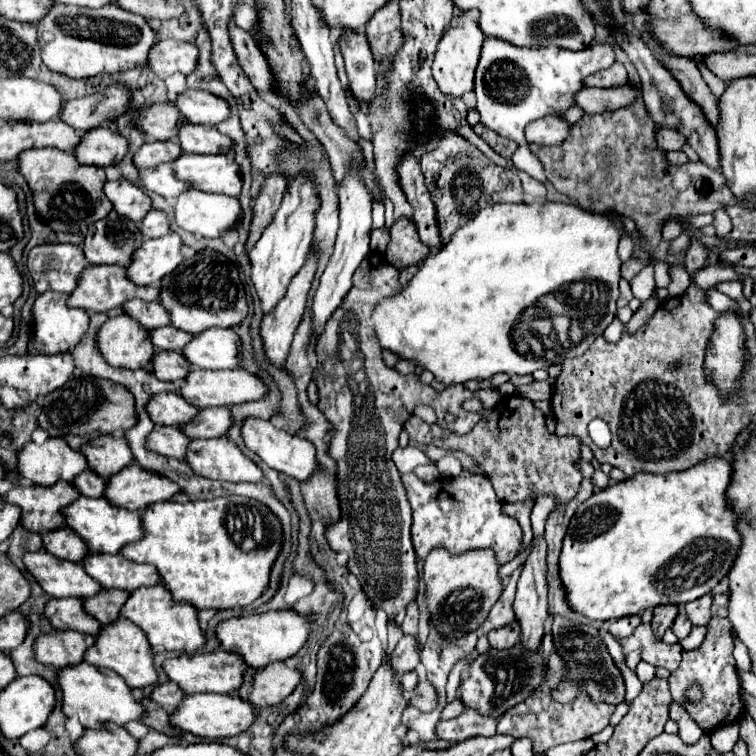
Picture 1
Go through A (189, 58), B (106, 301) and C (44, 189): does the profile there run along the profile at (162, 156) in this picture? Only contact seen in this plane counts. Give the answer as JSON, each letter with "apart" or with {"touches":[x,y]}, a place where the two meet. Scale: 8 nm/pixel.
{"A":"apart","B":"apart","C":"apart"}

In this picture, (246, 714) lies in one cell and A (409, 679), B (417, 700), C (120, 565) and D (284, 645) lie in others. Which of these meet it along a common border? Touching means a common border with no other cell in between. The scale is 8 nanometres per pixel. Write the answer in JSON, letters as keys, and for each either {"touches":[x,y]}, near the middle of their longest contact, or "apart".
{"A":"apart","B":"apart","C":"apart","D":"apart"}

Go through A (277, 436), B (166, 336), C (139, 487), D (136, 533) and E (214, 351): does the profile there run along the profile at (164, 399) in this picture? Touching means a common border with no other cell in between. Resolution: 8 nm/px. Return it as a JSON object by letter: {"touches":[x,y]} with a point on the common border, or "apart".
{"A":"apart","B":"apart","C":"apart","D":"apart","E":"apart"}

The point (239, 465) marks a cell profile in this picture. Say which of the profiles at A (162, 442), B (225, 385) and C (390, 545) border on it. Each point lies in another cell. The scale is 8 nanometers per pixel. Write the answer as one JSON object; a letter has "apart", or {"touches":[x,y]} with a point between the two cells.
{"A":{"touches":[186,450]},"B":"apart","C":"apart"}

